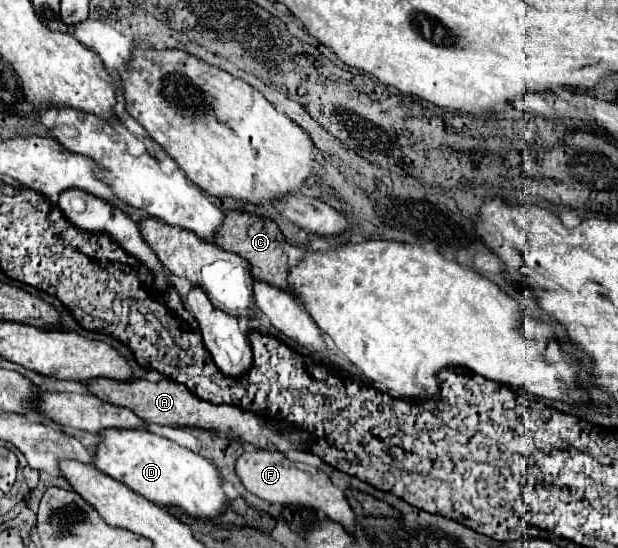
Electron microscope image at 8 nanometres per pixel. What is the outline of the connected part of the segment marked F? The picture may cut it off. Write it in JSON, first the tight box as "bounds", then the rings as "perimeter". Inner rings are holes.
{"bounds":[236,450,354,532],"perimeter":[[[252,450],[252,452],[244,452],[236,460],[236,474],[252,494],[256,494],[258,498],[270,504],[310,506],[322,516],[340,522],[348,532],[354,532],[354,512],[344,496],[344,490],[336,488],[330,476],[314,466],[292,462],[278,450]]]}

